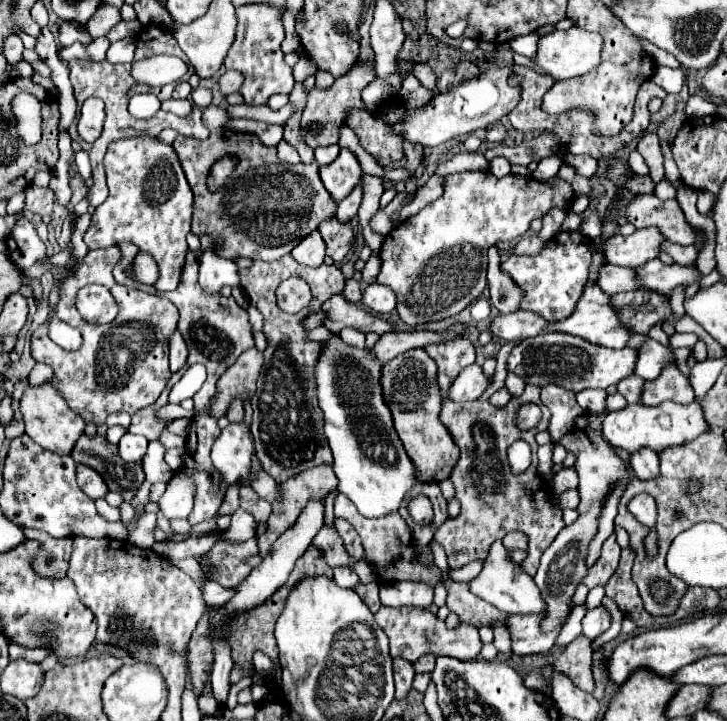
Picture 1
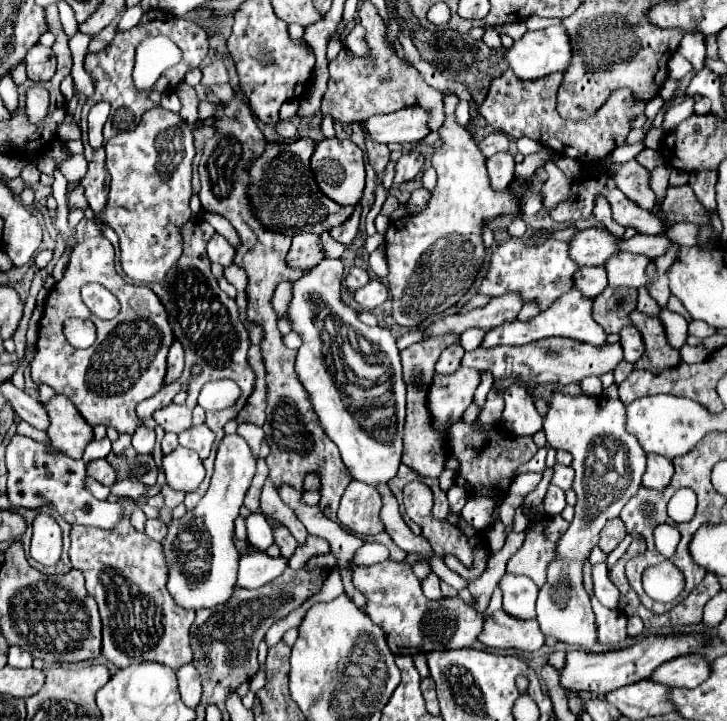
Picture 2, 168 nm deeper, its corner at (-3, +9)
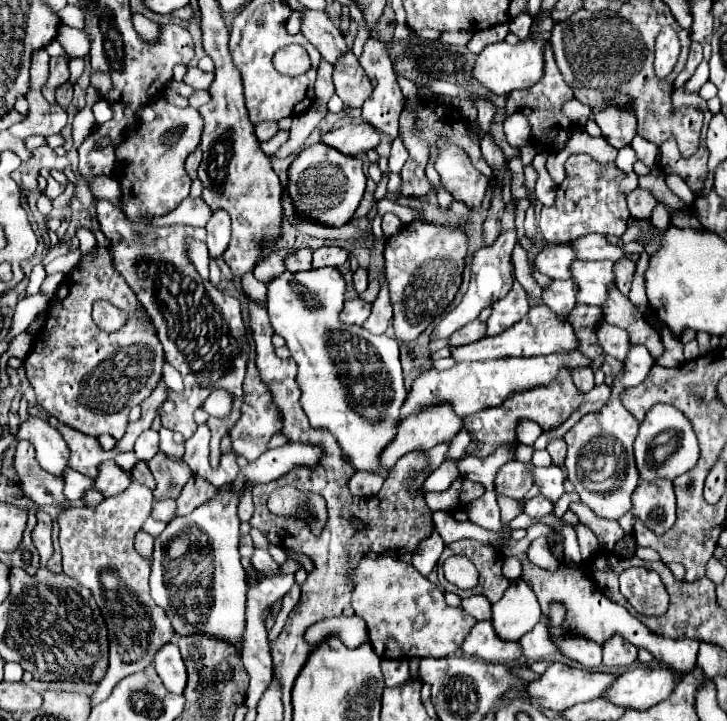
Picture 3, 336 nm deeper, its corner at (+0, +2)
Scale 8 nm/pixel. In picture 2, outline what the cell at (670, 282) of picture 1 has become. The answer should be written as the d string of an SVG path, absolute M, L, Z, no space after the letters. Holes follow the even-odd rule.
M620 252L616 256L610 256L610 260L606 260L604 264L608 272L608 286L610 288L648 286L650 282L650 278L646 276L648 264L650 264L650 258L632 254L632 252Z

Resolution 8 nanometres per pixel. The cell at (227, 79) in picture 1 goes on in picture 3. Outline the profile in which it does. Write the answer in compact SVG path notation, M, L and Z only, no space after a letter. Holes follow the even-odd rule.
M189 67L183 81L195 89L209 89L213 83L213 77L215 77L213 73L205 73L199 67Z

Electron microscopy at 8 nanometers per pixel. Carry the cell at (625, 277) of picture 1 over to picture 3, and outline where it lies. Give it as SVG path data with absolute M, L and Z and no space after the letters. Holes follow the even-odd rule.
M553 281L549 291L543 291L543 303L553 309L553 313L565 317L577 305L577 285L569 281Z

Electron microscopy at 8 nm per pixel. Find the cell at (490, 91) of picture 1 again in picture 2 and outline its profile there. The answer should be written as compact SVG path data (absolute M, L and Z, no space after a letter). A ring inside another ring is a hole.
M420 106L372 116L362 124L364 124L364 132L368 134L368 138L380 144L390 144L390 142L416 144L430 132L428 110Z

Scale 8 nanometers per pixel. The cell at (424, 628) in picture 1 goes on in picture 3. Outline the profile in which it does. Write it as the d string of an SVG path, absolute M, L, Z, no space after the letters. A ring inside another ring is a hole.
M381 555L379 559L363 557L351 571L353 595L351 605L355 613L365 619L369 629L369 643L383 659L411 659L411 657L447 657L461 649L465 635L477 623L461 607L449 607L443 591L425 579L413 565Z

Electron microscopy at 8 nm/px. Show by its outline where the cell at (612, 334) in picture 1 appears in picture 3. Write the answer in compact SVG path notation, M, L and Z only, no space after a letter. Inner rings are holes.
M535 305L531 311L513 327L495 337L483 337L477 343L469 343L465 347L451 349L453 359L459 361L481 361L481 359L497 359L497 357L535 357L547 355L555 351L575 351L579 347L579 339L575 335L573 325L567 319L557 317L549 307Z

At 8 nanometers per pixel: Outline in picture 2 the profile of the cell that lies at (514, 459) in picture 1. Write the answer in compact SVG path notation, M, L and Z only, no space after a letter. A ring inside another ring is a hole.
M538 448L536 456L534 456L530 462L522 464L522 466L516 470L516 476L518 476L518 474L522 474L522 472L542 472L542 470L546 468L545 460L546 448Z

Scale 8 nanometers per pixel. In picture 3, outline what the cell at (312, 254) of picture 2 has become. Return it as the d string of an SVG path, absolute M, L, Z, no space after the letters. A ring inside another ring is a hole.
M275 249L275 251L271 251L263 261L265 261L265 269L263 267L255 267L255 271L253 274L257 281L263 281L263 283L269 283L269 281L273 281L277 275L281 275L287 267L285 267L285 259L289 257L289 255L293 255L293 253L297 253L297 249Z

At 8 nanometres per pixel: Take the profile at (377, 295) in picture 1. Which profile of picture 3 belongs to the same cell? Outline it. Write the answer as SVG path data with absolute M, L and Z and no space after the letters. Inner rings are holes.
M355 297L351 301L345 303L343 311L341 311L341 321L343 323L357 323L357 325L363 325L367 321L371 313L371 303L363 301L361 297Z

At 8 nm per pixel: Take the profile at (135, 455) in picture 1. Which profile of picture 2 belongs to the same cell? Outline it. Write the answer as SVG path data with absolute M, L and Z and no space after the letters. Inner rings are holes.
M140 426L132 436L132 446L138 454L152 454L156 444L156 432L148 426Z

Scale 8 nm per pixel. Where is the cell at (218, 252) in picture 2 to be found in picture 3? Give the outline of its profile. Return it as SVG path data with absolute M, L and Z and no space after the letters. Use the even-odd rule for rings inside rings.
M215 211L211 221L207 223L207 247L211 259L221 257L231 241L231 219L225 215L225 211Z

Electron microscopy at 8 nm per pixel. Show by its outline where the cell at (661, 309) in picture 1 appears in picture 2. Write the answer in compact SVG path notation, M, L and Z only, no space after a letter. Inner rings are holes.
M606 288L592 302L592 318L604 328L606 334L620 332L630 324L628 312L636 308L636 288Z

